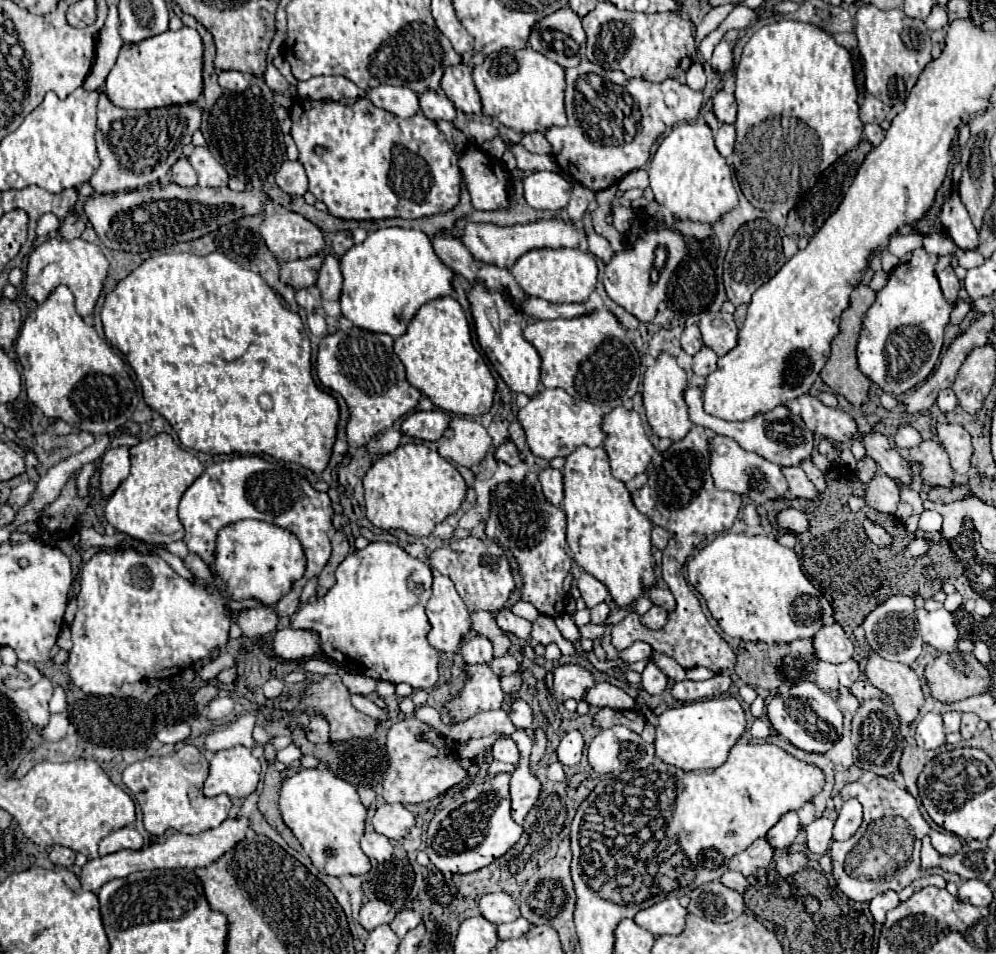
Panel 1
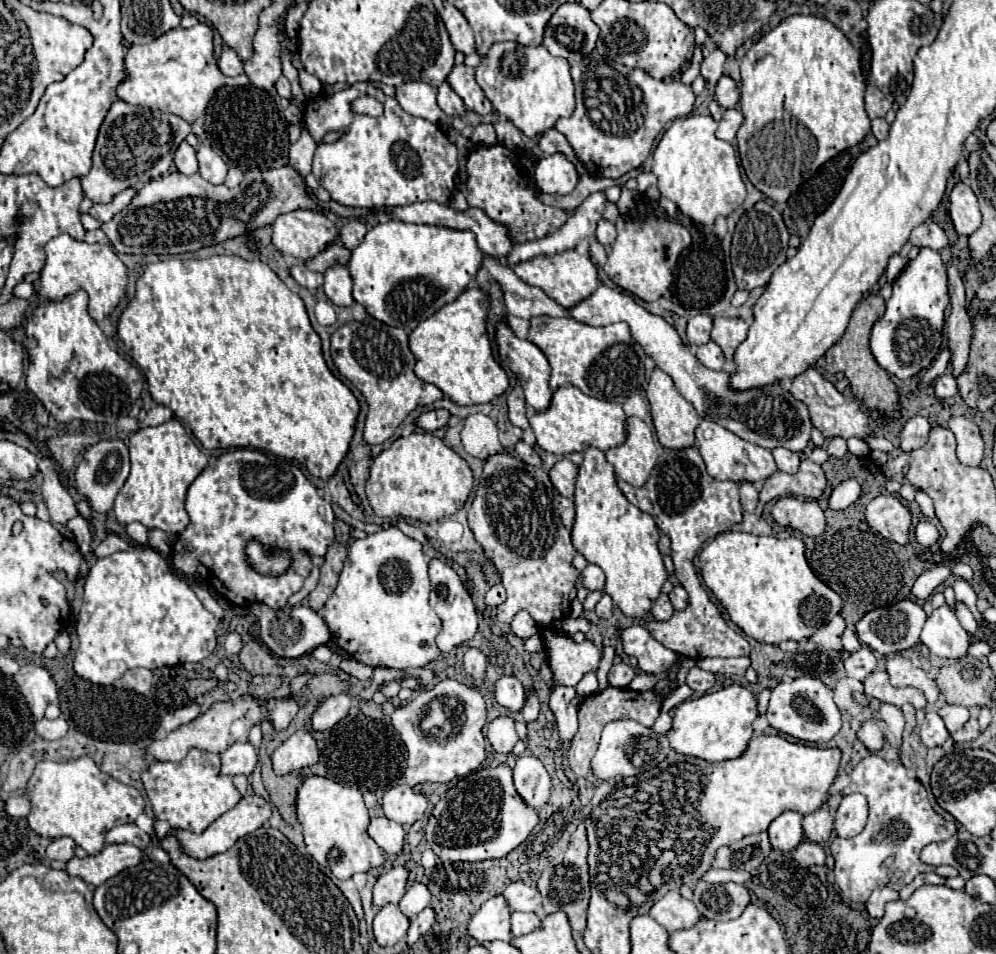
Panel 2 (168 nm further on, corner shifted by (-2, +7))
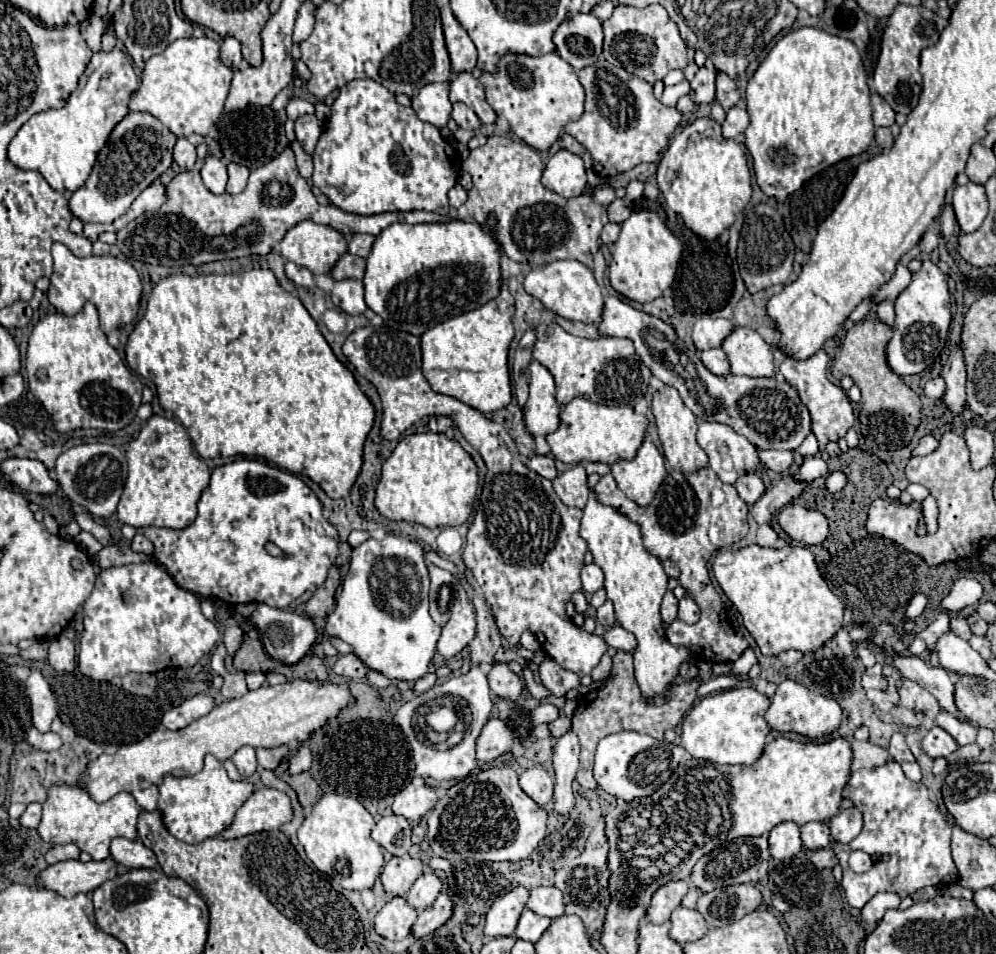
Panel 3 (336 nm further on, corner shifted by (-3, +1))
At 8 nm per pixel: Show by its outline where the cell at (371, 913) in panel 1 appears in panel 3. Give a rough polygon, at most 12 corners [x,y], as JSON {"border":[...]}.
{"border":[[410,855],[390,857],[380,879],[388,895],[404,897],[424,873]]}

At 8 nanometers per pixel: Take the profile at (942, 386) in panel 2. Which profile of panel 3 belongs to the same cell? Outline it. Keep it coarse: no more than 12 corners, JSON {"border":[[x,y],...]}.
{"border":[[942,377],[926,381],[924,395],[940,399],[946,391]]}

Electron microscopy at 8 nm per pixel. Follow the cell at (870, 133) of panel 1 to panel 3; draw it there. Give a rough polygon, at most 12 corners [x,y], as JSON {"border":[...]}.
{"border":[[876,129],[876,143],[890,149],[894,143],[890,129]]}

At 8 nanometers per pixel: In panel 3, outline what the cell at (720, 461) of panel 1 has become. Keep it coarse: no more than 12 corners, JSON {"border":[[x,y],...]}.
{"border":[[700,421],[698,445],[724,483],[762,469],[756,447],[728,425]]}

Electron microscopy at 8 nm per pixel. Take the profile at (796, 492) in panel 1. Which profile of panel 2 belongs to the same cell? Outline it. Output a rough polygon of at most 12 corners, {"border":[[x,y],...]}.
{"border":[[773,449],[775,463],[785,473],[799,471],[799,453]]}

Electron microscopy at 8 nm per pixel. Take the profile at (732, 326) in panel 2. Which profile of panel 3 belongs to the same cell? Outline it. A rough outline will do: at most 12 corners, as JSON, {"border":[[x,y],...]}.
{"border":[[736,327],[722,343],[732,375],[774,377],[772,349]]}

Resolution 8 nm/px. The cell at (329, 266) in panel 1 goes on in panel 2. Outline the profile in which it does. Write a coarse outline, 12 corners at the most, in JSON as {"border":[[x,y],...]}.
{"border":[[345,265],[329,267],[323,283],[335,305],[353,305]]}

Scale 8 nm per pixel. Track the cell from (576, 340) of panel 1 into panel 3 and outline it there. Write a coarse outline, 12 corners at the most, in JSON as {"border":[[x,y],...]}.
{"border":[[538,325],[556,401],[634,405],[650,369],[632,341]]}

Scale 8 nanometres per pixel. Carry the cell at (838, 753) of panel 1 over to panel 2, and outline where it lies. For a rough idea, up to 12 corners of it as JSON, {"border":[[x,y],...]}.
{"border":[[845,677],[837,682],[833,698],[842,712],[856,716],[862,706],[852,692],[863,692],[863,683]]}

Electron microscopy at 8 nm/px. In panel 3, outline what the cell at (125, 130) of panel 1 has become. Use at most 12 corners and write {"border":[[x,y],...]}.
{"border":[[128,113],[68,207],[112,223],[172,165],[176,135]]}

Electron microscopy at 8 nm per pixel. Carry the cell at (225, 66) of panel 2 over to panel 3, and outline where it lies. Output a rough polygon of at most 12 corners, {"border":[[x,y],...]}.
{"border":[[226,37],[220,45],[220,59],[238,69],[242,63],[240,41]]}

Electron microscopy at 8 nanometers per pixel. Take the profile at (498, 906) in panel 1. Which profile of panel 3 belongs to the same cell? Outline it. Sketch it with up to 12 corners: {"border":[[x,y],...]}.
{"border":[[536,887],[526,903],[538,915],[562,917],[558,887]]}

